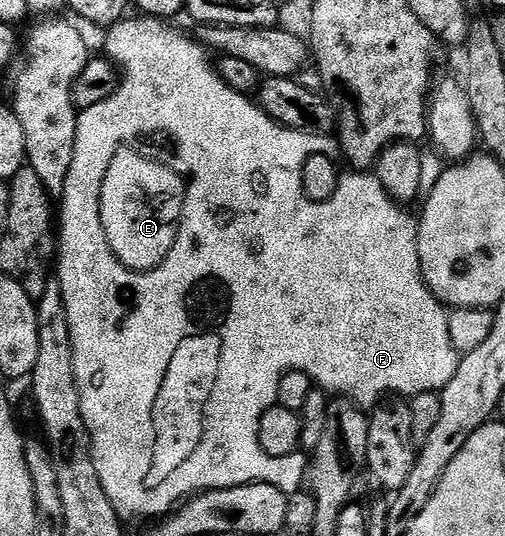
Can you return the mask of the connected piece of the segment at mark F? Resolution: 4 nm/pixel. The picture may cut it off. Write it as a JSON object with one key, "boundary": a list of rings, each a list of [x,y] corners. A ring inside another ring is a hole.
{"boundary":[[[142,16],[141,21],[129,21],[130,19],[122,19],[108,30],[109,38],[105,41],[104,56],[108,57],[118,70],[123,74],[120,78],[117,89],[107,99],[103,99],[103,103],[95,103],[95,107],[80,110],[77,119],[77,130],[75,131],[75,141],[73,143],[73,154],[71,155],[71,163],[67,171],[66,179],[62,184],[59,194],[61,200],[61,209],[59,205],[59,244],[55,249],[55,273],[57,269],[56,284],[60,286],[62,303],[65,306],[65,319],[69,327],[69,348],[72,350],[72,374],[76,381],[76,390],[78,395],[78,403],[81,404],[81,418],[85,424],[85,434],[89,436],[89,452],[93,455],[93,463],[95,471],[99,477],[99,483],[103,483],[103,491],[107,491],[107,499],[111,499],[111,503],[115,507],[117,516],[122,519],[128,517],[153,517],[152,519],[160,519],[167,513],[173,512],[174,508],[186,499],[198,494],[206,493],[208,489],[226,489],[227,487],[239,487],[240,485],[254,485],[255,483],[267,483],[271,487],[279,487],[279,491],[283,491],[286,495],[302,492],[303,486],[307,481],[307,461],[300,452],[291,454],[290,457],[272,457],[267,455],[267,451],[263,451],[263,447],[259,447],[257,442],[257,424],[263,415],[263,411],[267,411],[272,405],[277,404],[277,384],[282,373],[288,373],[294,369],[303,375],[309,377],[310,382],[318,390],[324,391],[329,395],[340,395],[344,400],[353,402],[358,407],[373,407],[378,404],[377,401],[384,393],[398,393],[401,397],[412,399],[418,397],[421,393],[440,394],[447,383],[451,383],[451,379],[457,370],[457,362],[459,355],[455,351],[455,347],[451,343],[451,337],[447,331],[446,306],[442,305],[436,297],[433,296],[431,290],[425,286],[425,280],[421,278],[421,264],[417,258],[417,230],[415,228],[414,218],[409,218],[404,213],[402,206],[394,202],[393,198],[387,196],[385,189],[377,182],[376,176],[369,171],[349,171],[349,174],[342,176],[337,182],[337,189],[325,201],[308,201],[305,193],[301,189],[301,168],[303,163],[309,158],[311,146],[309,146],[308,132],[300,129],[288,129],[279,124],[278,121],[271,120],[255,104],[246,94],[238,93],[232,89],[229,84],[221,78],[220,72],[209,62],[210,54],[196,40],[184,37],[181,33],[176,33],[172,29],[172,24],[166,23],[164,20],[156,17]],[[152,133],[162,133],[165,137],[173,140],[173,161],[178,173],[185,181],[185,200],[181,202],[181,219],[177,223],[177,238],[171,247],[171,251],[163,259],[161,265],[149,270],[147,273],[135,273],[131,269],[125,268],[117,261],[116,255],[109,249],[107,243],[107,235],[101,226],[101,216],[97,210],[97,200],[101,197],[101,184],[105,178],[107,167],[111,163],[115,147],[124,146],[132,137],[149,137]]]}

